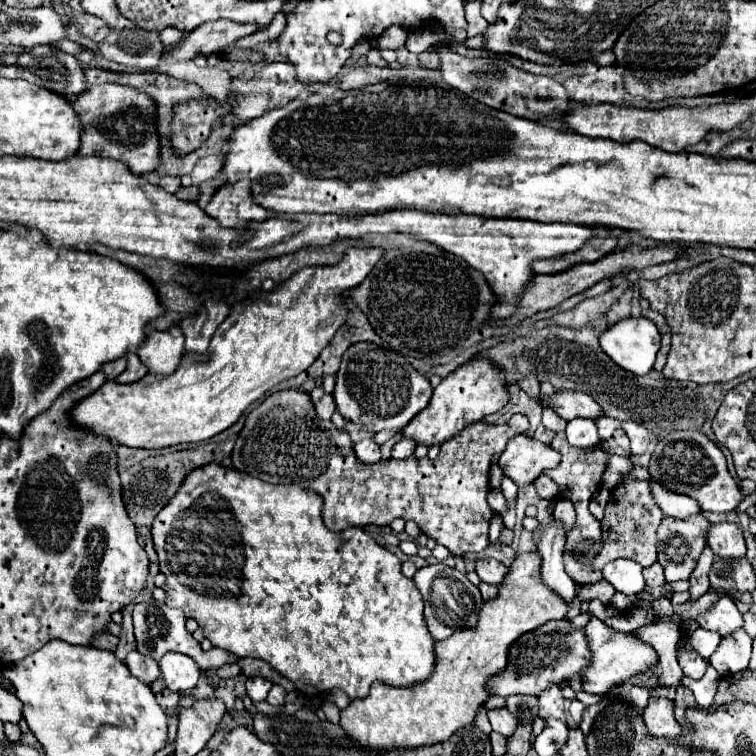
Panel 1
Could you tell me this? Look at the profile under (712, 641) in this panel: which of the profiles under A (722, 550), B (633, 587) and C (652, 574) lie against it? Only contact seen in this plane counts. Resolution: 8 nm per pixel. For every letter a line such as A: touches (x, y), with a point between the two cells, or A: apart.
A: apart
B: apart
C: apart

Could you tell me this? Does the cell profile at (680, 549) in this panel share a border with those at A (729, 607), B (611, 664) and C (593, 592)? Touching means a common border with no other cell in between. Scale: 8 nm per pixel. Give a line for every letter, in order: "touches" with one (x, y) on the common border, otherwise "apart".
A: apart
B: apart
C: apart

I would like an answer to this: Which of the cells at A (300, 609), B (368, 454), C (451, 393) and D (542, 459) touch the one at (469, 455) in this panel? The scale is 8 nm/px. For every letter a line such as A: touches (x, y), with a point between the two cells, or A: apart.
A: touches (302, 488)
B: touches (363, 462)
C: touches (460, 433)
D: touches (511, 438)

